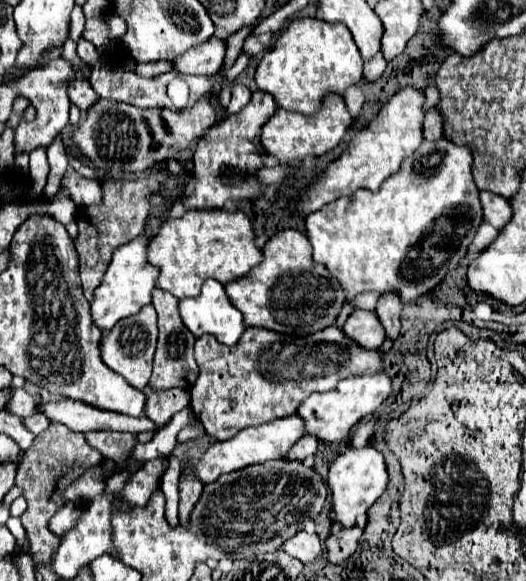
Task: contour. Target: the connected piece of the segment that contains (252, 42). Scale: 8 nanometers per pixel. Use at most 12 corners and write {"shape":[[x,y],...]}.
{"shape":[[272,32],[244,40],[246,54],[262,54],[272,44]]}

